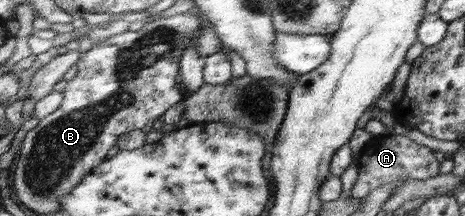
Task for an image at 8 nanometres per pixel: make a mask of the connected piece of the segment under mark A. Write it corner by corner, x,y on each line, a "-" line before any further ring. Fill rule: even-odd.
379,135
371,138
359,156
359,174
353,185
352,197
367,198
374,190
398,180
425,180
439,175
435,152
405,135

